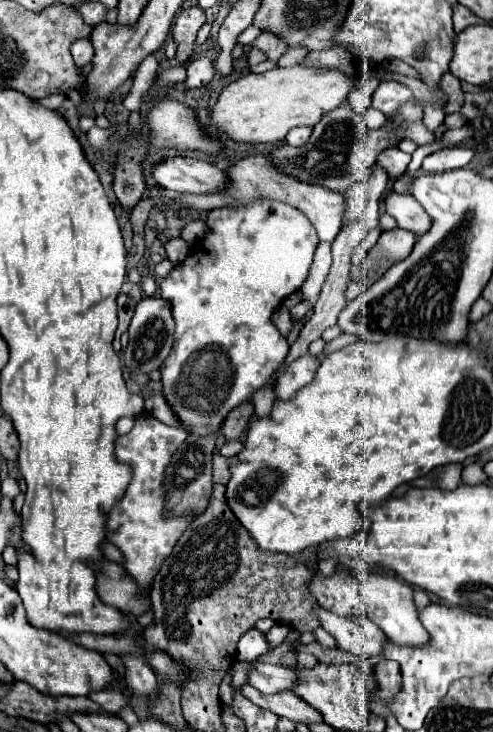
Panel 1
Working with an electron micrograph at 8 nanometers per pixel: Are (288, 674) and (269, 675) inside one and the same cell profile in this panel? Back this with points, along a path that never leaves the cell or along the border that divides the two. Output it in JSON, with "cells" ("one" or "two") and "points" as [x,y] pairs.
{"cells":"one","points":[[279,674]]}

